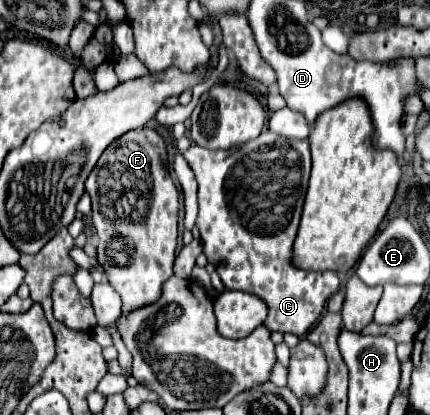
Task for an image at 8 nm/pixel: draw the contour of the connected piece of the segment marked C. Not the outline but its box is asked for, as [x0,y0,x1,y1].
[182,131,340,335]

